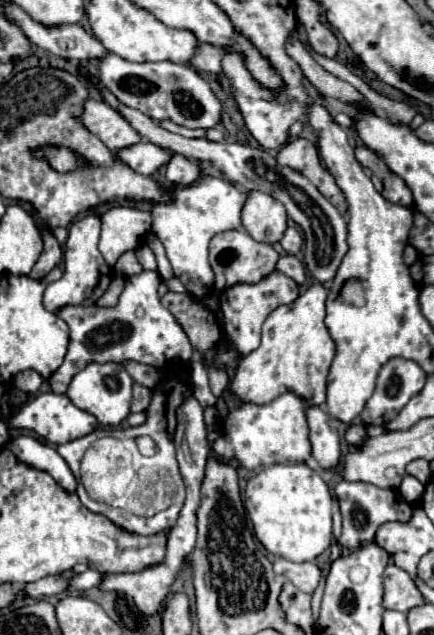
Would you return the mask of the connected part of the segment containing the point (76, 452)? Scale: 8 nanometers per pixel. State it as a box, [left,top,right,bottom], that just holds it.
[56,429,106,479]

